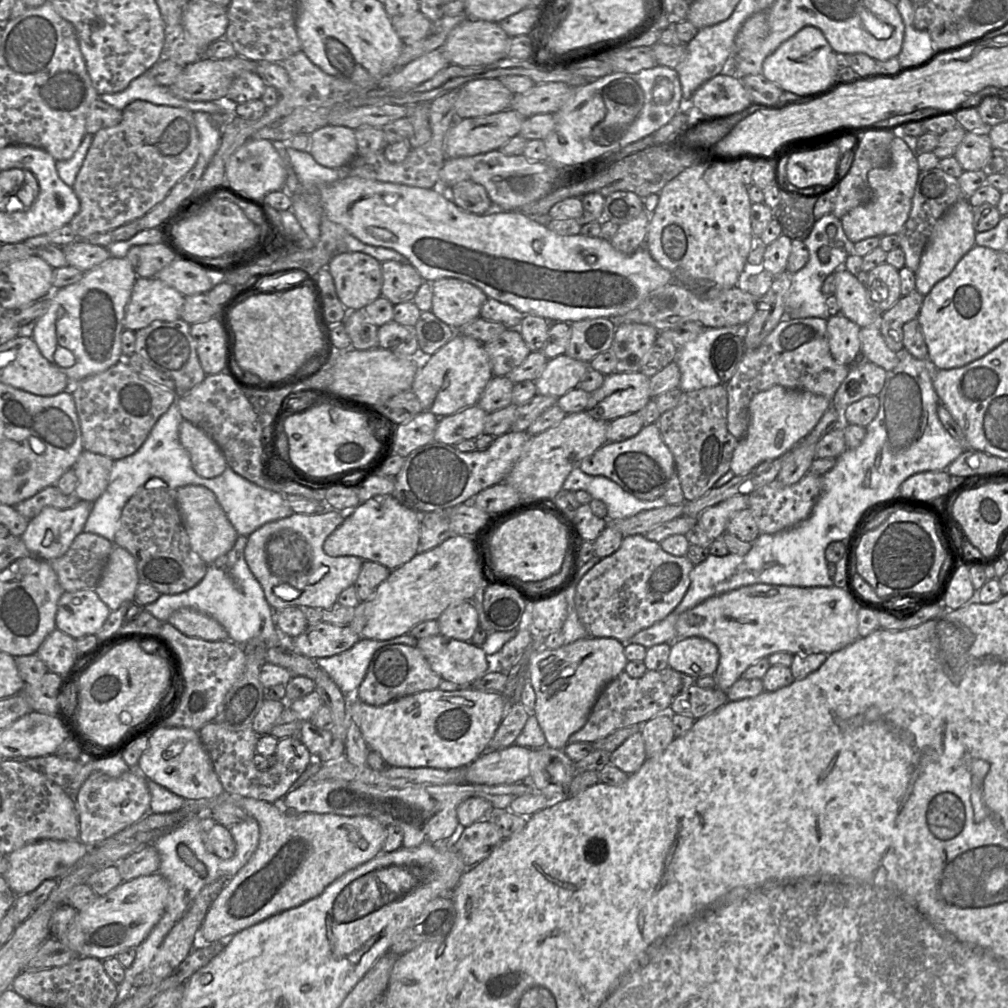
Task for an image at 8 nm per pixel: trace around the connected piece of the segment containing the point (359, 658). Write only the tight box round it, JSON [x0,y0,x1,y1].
[313,633,417,697]

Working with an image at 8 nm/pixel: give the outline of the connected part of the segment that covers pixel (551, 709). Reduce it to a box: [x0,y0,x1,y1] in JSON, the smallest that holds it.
[530,637,627,748]

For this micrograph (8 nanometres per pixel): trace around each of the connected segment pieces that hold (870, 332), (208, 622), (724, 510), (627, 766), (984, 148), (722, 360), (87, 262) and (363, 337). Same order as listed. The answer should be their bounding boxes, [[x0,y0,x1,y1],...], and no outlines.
[[859,325,898,371],[168,608,228,641],[698,495,749,540],[609,731,646,776],[953,131,994,171],[711,333,744,384],[62,239,111,272],[344,310,378,350]]

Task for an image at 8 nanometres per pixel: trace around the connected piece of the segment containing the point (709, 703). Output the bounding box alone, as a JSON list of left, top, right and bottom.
[669,684,727,720]

